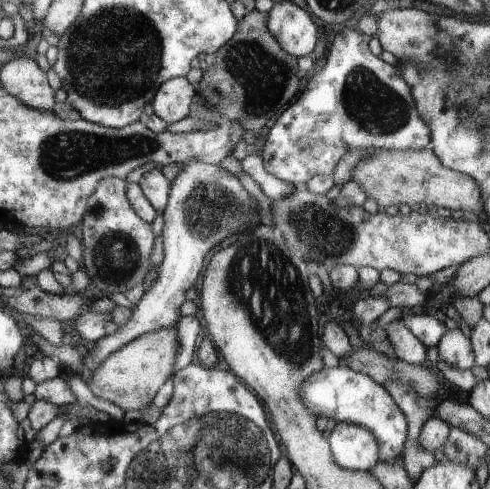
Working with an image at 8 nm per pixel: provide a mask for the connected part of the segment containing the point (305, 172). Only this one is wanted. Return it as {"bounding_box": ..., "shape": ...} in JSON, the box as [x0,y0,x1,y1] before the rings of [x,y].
{"bounding_box":[262,25,431,186],"shape":[[[345,25],[335,30],[336,36],[330,48],[324,66],[311,76],[304,92],[292,102],[292,106],[280,114],[280,118],[272,126],[266,136],[262,162],[266,172],[276,176],[278,180],[292,182],[303,186],[310,178],[318,174],[332,175],[338,162],[350,154],[352,150],[368,148],[376,150],[422,150],[430,148],[431,131],[426,122],[420,118],[416,110],[414,96],[407,81],[398,73],[394,65],[390,65],[379,56],[372,54],[366,37],[353,25]]]}

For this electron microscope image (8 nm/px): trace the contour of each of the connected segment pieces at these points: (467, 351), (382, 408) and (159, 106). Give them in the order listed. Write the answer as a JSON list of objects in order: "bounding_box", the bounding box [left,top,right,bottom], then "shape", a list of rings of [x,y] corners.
[{"bounding_box":[438,329,474,370],"shape":[[[461,329],[447,330],[438,342],[439,359],[458,370],[470,370],[474,365],[474,352],[470,338]]]},{"bounding_box":[300,366,410,463],"shape":[[[325,366],[320,372],[310,374],[304,380],[304,386],[300,388],[300,398],[316,417],[324,416],[328,420],[336,420],[337,423],[356,424],[372,430],[380,444],[380,463],[396,461],[402,456],[410,436],[407,416],[387,387],[380,386],[370,376],[360,374],[347,366]]]},{"bounding_box":[151,77,195,124],"shape":[[[186,77],[171,78],[160,85],[155,100],[151,102],[153,112],[169,124],[183,120],[189,116],[195,95],[194,86]]]}]

